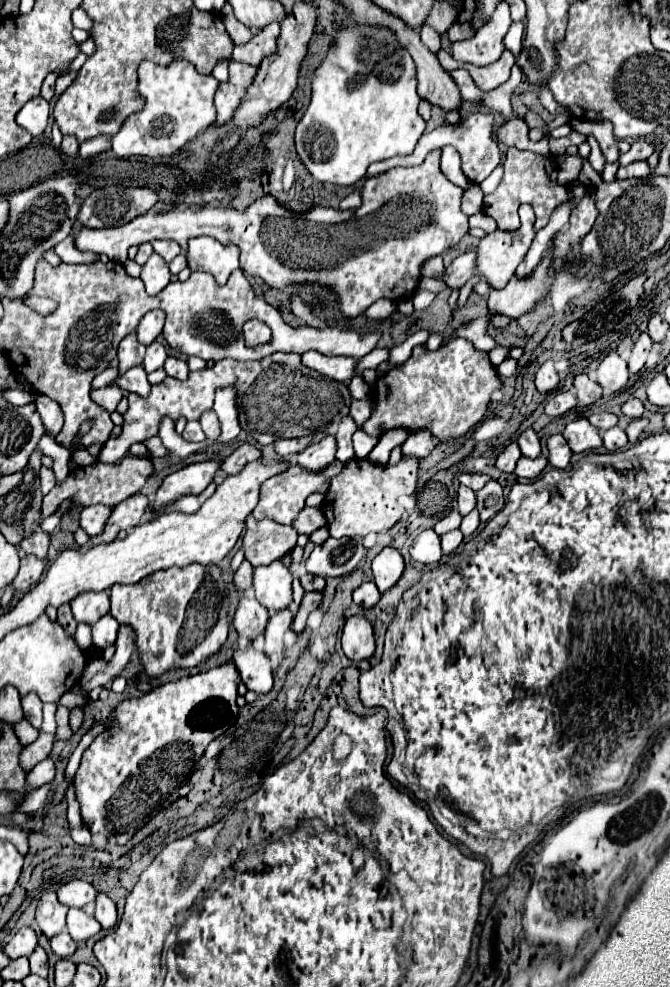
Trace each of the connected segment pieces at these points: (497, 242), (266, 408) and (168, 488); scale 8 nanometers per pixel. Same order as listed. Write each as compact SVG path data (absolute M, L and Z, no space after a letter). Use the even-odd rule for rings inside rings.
M523 204L519 207L520 228L518 230L496 230L492 234L486 234L478 246L478 272L486 276L486 280L492 284L492 288L504 288L508 280L514 276L518 264L528 252L528 246L532 244L536 232L534 232L535 214L531 205Z
M274 352L258 362L236 362L236 360L220 360L214 368L204 368L198 372L190 372L188 380L164 378L160 384L152 386L150 396L128 394L128 412L123 415L122 433L118 438L110 438L100 452L99 461L117 463L125 456L135 442L143 442L150 436L156 436L160 418L170 416L178 420L180 416L188 420L198 420L204 410L210 410L214 404L214 390L218 386L234 384L238 386L238 410L242 428L250 434L254 432L270 432L278 438L300 438L314 436L328 430L338 416L348 414L348 406L352 396L348 394L342 382L320 376L318 372L310 372L310 368L302 366L298 354L282 354Z
M202 460L166 476L156 492L154 508L162 508L162 504L170 504L170 500L176 500L184 494L200 494L214 480L222 462L224 460Z

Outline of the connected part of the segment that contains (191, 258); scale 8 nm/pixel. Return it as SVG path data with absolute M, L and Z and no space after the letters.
M200 236L188 242L188 266L192 272L208 272L216 284L226 284L228 276L240 266L240 252L234 246L224 246L214 238Z

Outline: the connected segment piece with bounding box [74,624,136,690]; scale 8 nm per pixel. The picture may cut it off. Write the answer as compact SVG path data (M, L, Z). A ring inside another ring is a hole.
M122 624L118 630L118 640L116 640L116 654L110 660L110 666L104 672L98 672L88 684L78 684L74 690L92 690L96 686L108 684L112 678L116 678L124 666L128 664L132 652L136 650L136 640L134 640L134 628L130 624Z

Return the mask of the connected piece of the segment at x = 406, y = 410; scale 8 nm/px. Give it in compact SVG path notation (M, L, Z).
M454 338L438 350L428 350L426 344L420 344L404 364L376 380L372 416L362 424L362 430L374 438L382 438L384 432L396 428L408 434L428 430L440 442L458 442L482 422L492 394L502 386L504 378L498 376L488 352L474 348L470 340Z

